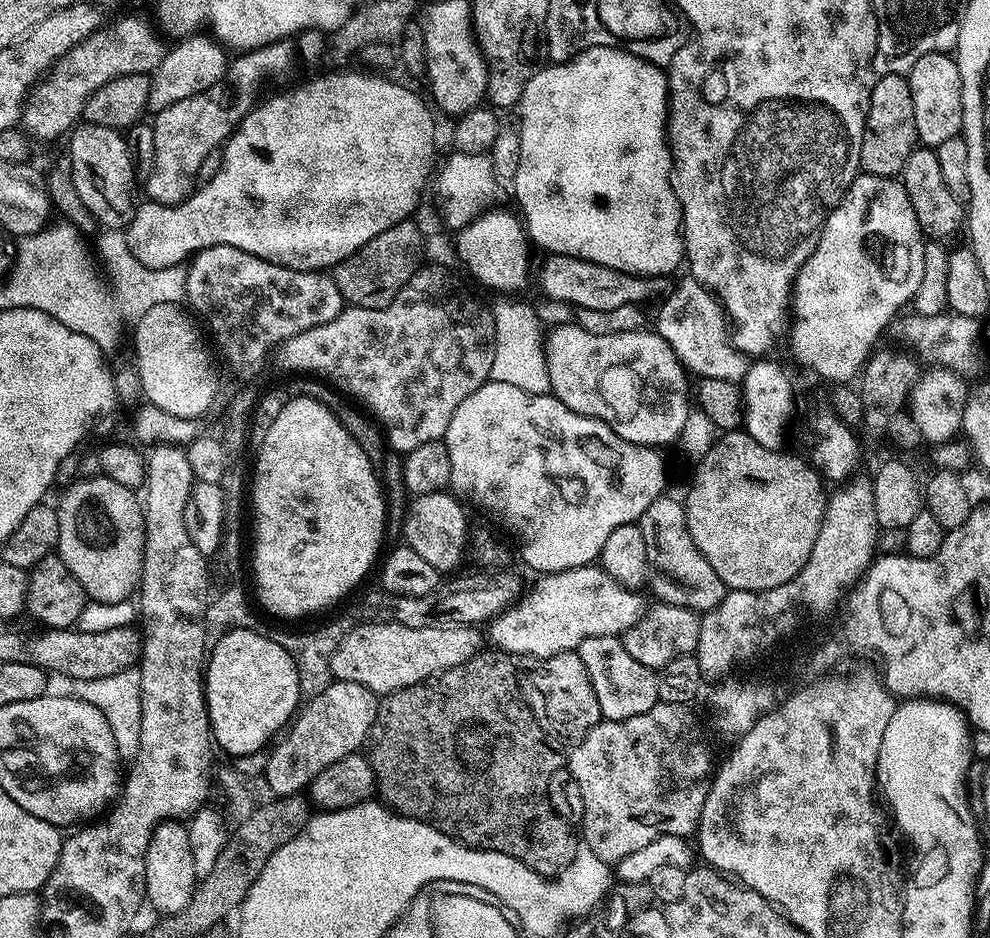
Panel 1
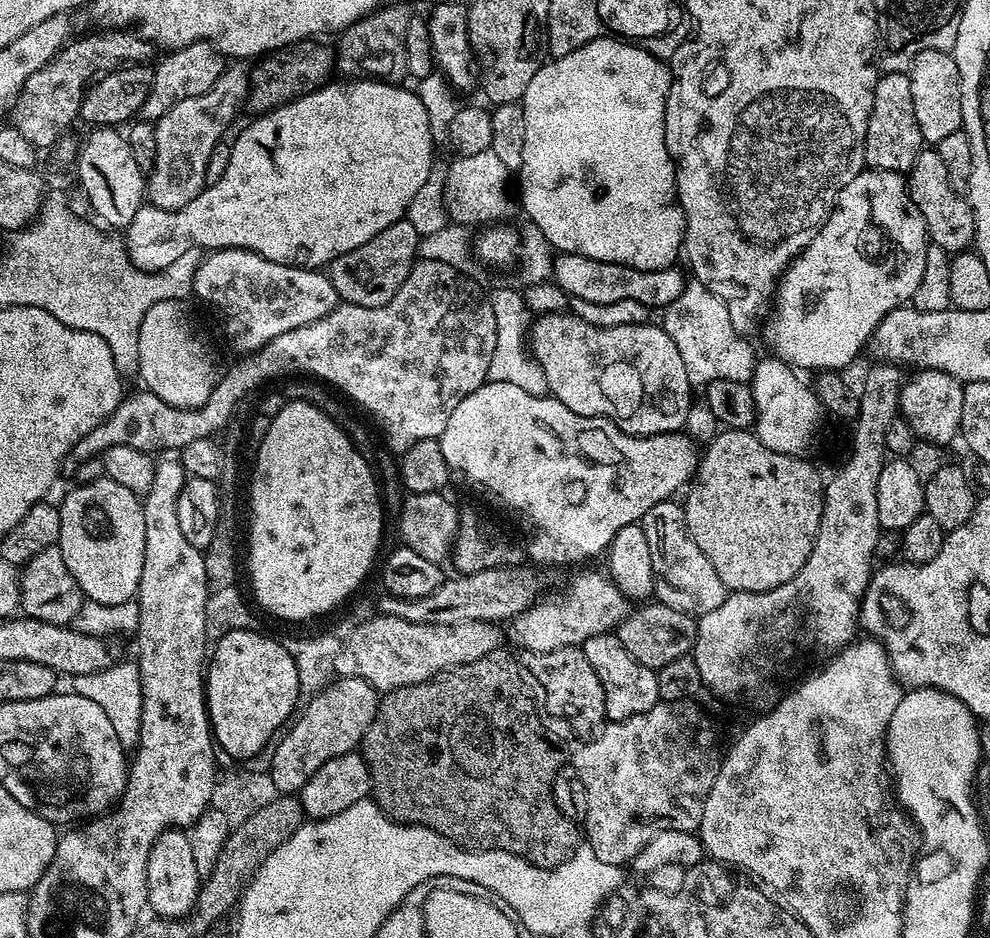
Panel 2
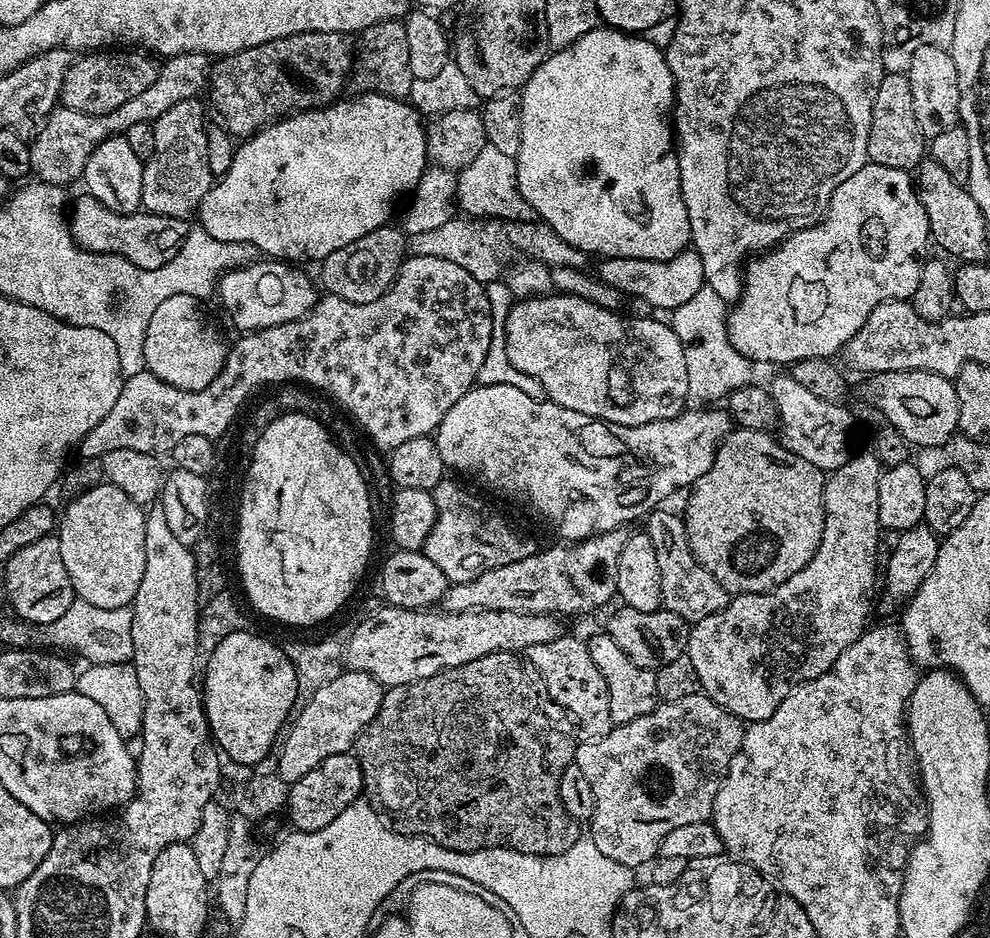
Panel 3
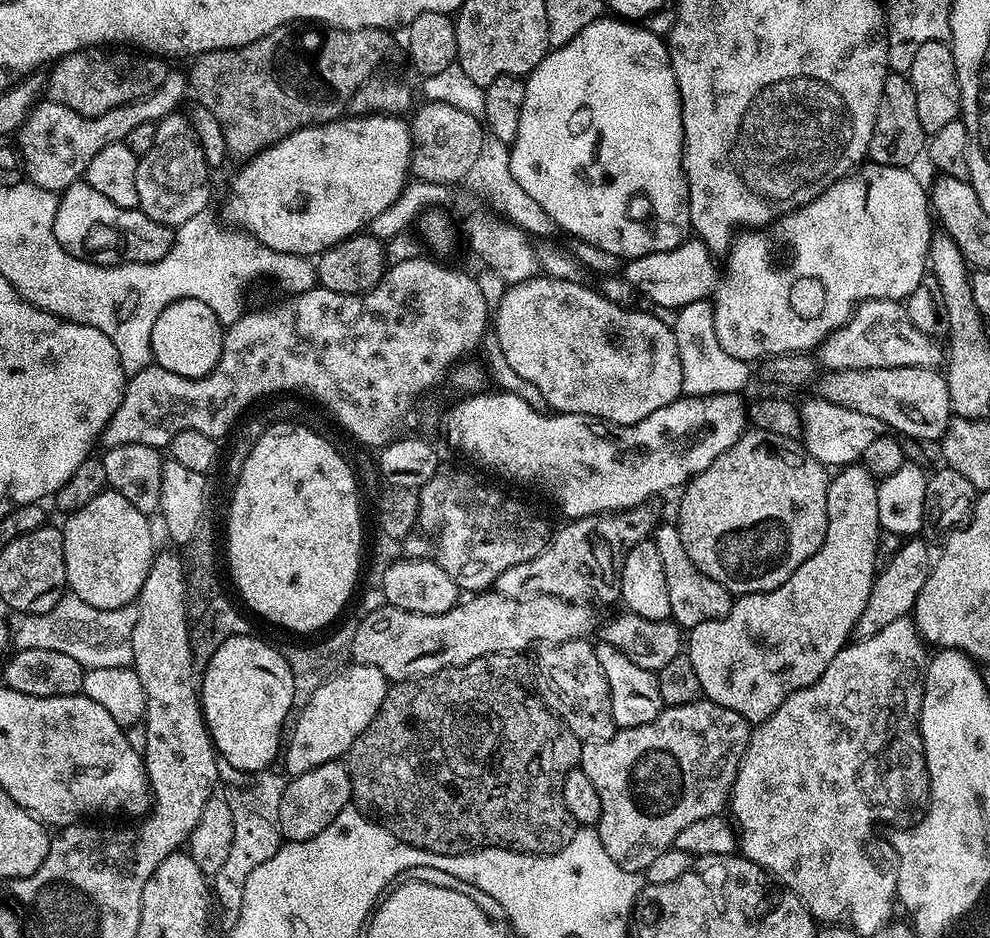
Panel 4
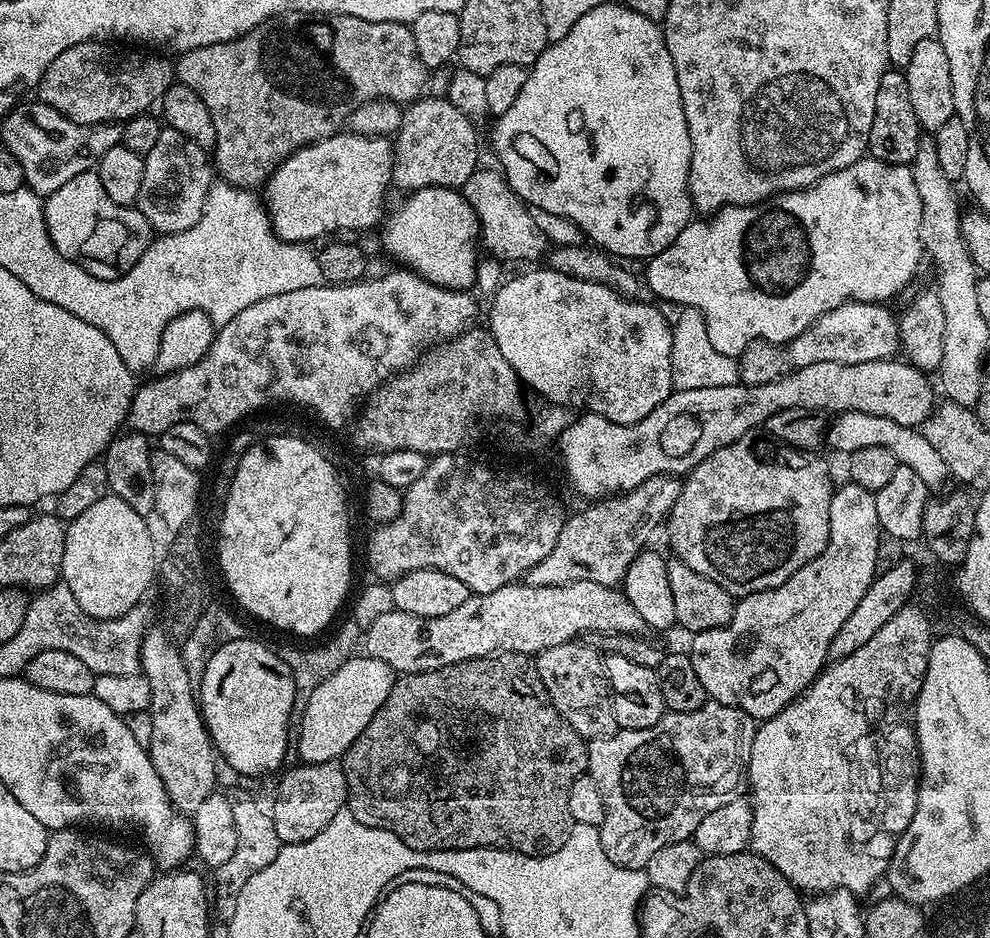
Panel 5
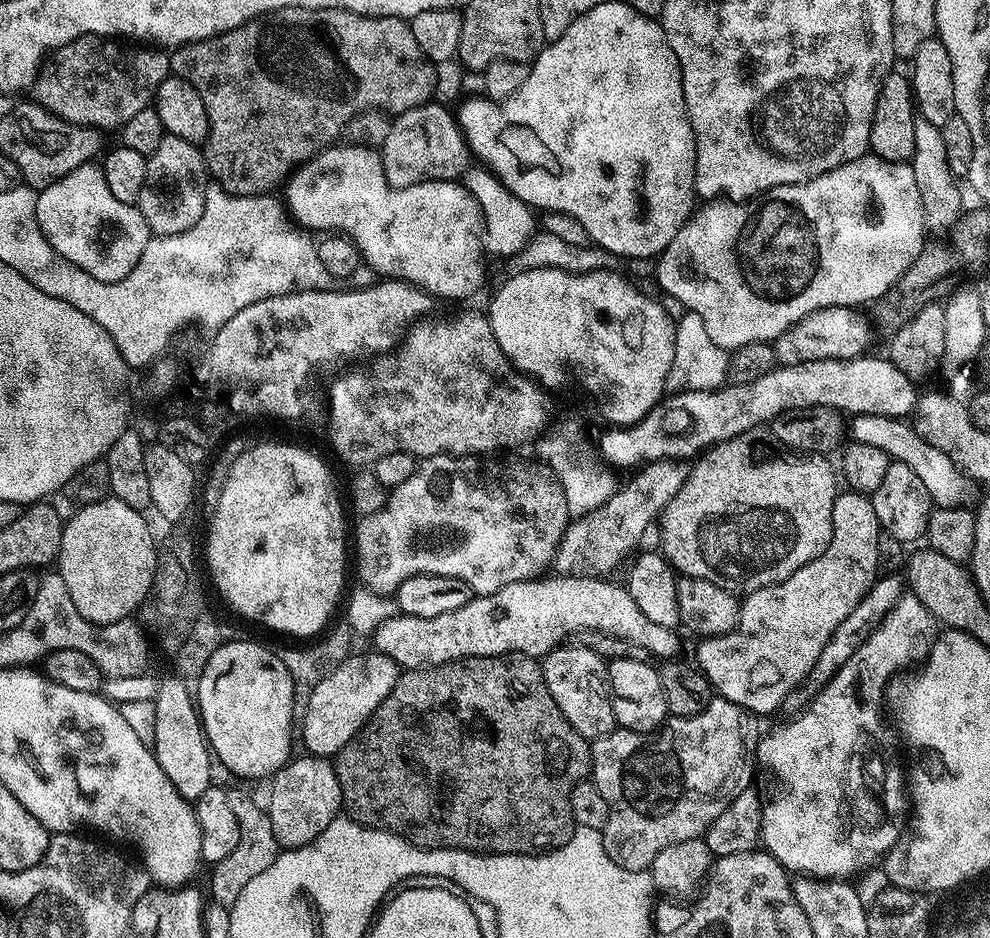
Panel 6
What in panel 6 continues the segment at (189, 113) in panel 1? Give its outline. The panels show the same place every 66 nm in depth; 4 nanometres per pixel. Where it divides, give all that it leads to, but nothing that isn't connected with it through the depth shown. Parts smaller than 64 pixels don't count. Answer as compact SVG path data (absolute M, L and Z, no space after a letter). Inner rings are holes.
M164 135L158 148L148 157L146 182L142 190L138 207L146 218L149 233L157 236L182 234L202 218L204 196L210 187L208 164L204 161L203 151L182 138Z

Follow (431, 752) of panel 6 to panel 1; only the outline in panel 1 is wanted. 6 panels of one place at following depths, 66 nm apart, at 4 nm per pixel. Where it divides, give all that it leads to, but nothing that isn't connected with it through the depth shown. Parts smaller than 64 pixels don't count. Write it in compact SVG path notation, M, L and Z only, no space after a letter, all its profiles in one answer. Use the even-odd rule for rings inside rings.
M499 650L477 651L462 666L454 666L445 672L439 672L436 676L426 678L414 686L406 686L397 692L387 693L376 705L376 717L372 723L372 731L368 733L366 741L366 755L372 763L372 769L376 775L376 787L381 801L392 811L408 816L412 820L421 820L423 824L434 826L442 834L459 840L461 844L471 848L483 848L486 852L506 854L534 870L545 878L559 877L574 862L578 851L578 836L574 833L573 825L567 824L561 816L550 806L548 801L548 783L550 774L554 770L565 767L566 756L559 752L552 743L553 737L536 721L534 714L528 708L523 696L520 695L520 677L518 664L509 653Z

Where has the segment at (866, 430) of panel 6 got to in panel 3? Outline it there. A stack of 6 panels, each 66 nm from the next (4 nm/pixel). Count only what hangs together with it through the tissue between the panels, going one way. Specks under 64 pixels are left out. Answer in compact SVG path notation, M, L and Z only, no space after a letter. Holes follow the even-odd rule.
M790 374L774 377L770 391L776 407L778 436L783 447L802 458L805 464L818 466L824 474L846 466L848 459L854 455L850 409L836 404L835 399L827 400L818 398L818 394L810 394L810 390L806 390L806 386L801 386L799 382L794 382Z

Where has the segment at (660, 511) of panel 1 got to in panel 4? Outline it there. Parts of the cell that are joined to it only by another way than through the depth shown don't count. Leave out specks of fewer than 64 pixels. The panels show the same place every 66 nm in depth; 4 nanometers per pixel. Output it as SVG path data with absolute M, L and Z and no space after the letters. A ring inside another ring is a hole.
M661 523L654 533L658 546L658 554L662 554L662 567L666 573L666 587L670 594L671 619L679 624L681 629L691 630L702 622L710 622L718 618L726 618L732 609L733 593L727 592L714 578L706 578L694 562L690 562L690 554L680 545L680 530L675 523Z

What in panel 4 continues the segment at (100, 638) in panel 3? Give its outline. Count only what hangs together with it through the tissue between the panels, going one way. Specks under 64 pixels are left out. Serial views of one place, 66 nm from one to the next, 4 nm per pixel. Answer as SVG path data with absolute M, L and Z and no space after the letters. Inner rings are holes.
M66 594L54 606L54 610L46 610L46 614L24 616L20 629L14 632L14 644L17 649L58 650L58 654L66 654L74 658L86 670L100 667L126 668L134 658L134 625L138 623L138 606L135 602L115 608L114 610L98 610L90 606L90 602L82 602L82 598Z

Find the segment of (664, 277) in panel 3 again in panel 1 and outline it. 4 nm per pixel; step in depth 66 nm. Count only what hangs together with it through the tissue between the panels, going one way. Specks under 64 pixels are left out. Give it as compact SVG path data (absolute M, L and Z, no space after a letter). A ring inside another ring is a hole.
M547 255L540 272L540 286L548 296L549 301L560 301L570 304L574 308L584 308L592 312L614 312L628 304L638 304L652 299L654 296L661 297L667 289L667 281L663 277L643 277L628 275L625 272L611 270L610 267L598 266L588 260L578 259L576 256Z

